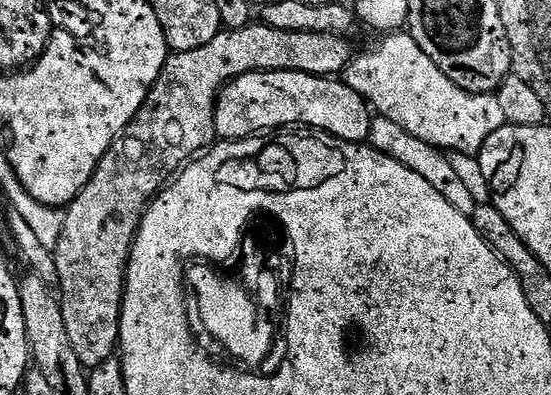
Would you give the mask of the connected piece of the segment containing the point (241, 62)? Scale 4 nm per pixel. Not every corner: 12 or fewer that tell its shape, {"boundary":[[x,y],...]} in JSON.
{"boundary":[[251,24],[174,52],[65,207],[64,328],[118,350],[147,208],[216,142],[253,70],[338,76],[345,37]]}

